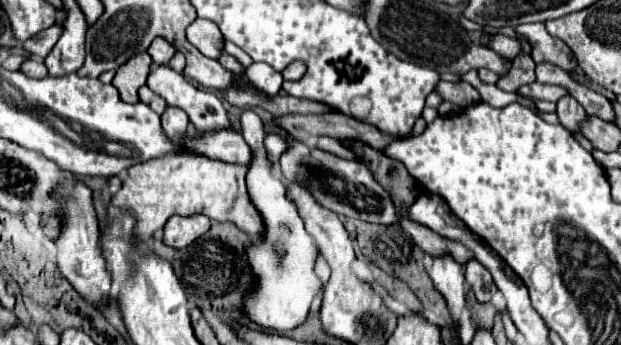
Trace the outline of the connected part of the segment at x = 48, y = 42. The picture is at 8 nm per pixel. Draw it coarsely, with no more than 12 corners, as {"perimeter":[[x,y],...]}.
{"perimeter":[[61,24],[25,40],[23,48],[45,58],[61,36]]}

